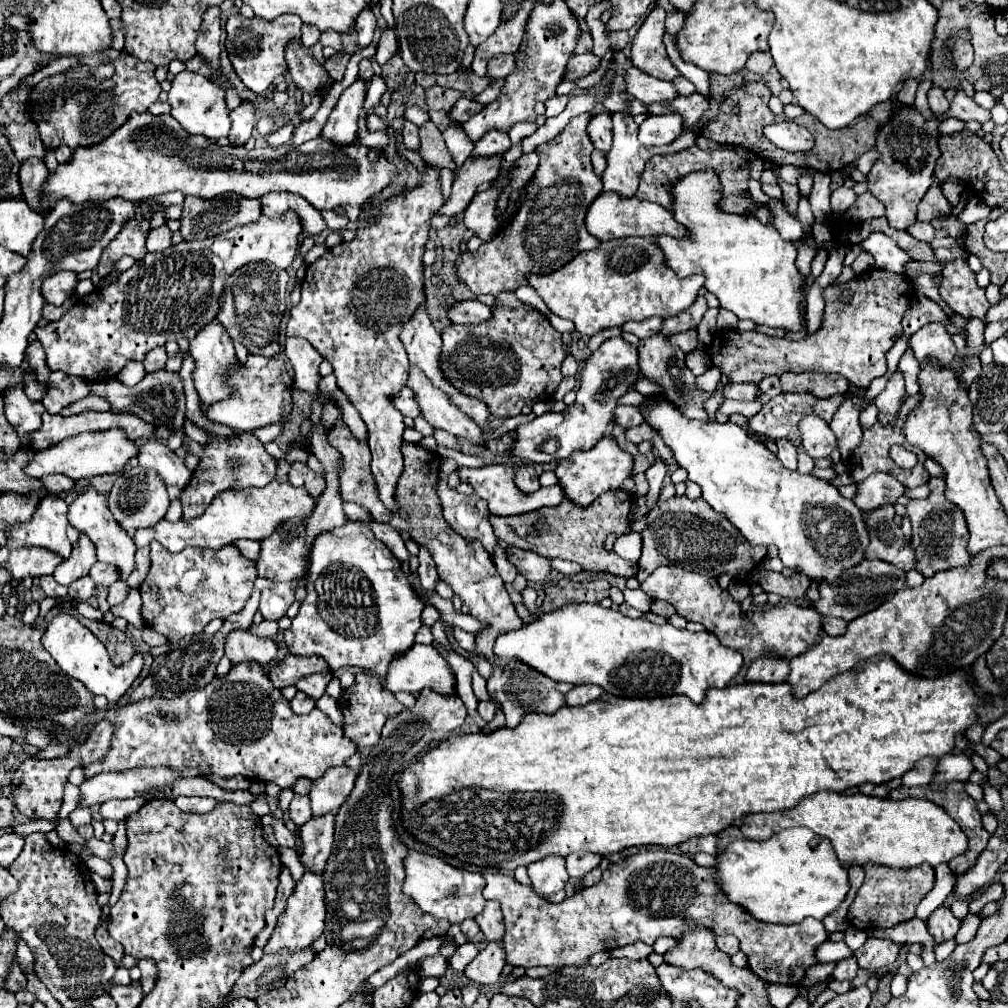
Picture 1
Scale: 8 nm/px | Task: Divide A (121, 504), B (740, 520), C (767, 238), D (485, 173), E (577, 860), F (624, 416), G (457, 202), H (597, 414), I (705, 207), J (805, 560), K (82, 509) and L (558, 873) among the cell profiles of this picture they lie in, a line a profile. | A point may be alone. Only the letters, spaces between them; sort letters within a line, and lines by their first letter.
A
B J
C I
D G
E
F
H
K
L

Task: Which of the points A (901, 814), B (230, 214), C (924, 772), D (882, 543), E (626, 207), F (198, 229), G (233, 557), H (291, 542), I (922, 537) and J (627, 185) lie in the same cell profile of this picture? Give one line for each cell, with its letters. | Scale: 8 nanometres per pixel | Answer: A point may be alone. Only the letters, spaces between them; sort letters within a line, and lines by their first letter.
A
B F
C
D
E
G
H
I
J

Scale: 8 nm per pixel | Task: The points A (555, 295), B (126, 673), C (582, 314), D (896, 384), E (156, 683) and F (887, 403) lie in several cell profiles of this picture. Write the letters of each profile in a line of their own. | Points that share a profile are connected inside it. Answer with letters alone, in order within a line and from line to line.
A C
B
D F
E

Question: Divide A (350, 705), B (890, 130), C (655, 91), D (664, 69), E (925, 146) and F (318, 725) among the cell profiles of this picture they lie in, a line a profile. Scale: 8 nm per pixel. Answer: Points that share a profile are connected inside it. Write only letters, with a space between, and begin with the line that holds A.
A
B E
C
D
F

